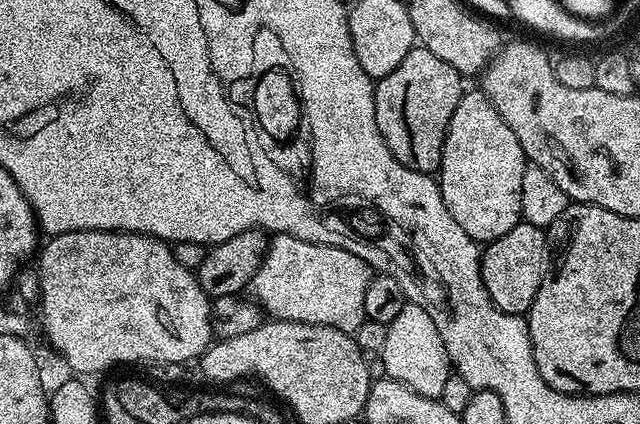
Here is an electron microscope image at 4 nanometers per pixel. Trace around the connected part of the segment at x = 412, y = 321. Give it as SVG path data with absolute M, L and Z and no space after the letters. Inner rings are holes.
M405 301L402 312L387 323L384 334L384 347L380 358L384 361L383 373L389 378L406 384L414 392L427 398L439 398L446 380L454 373L452 361L448 359L446 344L438 332L438 324L430 320L430 312L418 304Z

